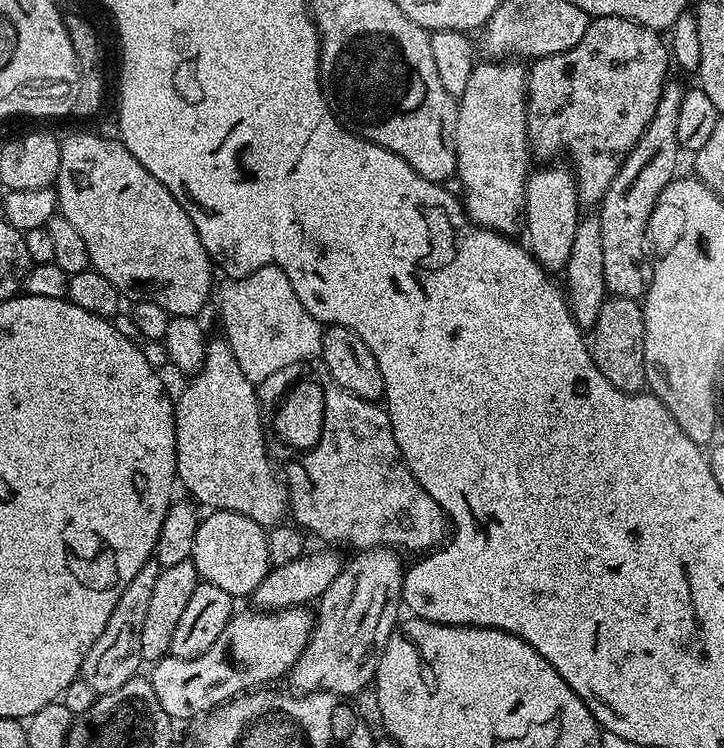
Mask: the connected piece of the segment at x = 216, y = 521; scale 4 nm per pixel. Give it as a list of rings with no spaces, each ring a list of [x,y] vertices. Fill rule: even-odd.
[[[209,511],[201,519],[198,534],[194,534],[194,550],[192,565],[196,567],[196,575],[205,584],[218,586],[218,590],[226,590],[234,598],[251,597],[252,591],[260,585],[270,571],[268,562],[268,533],[258,522],[246,518],[237,512]]]

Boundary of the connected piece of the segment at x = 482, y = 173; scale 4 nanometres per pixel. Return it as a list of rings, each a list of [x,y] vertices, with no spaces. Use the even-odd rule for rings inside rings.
[[[520,62],[477,63],[470,74],[466,90],[458,98],[456,110],[456,176],[464,187],[462,203],[468,213],[468,219],[488,228],[492,232],[512,234],[522,224],[524,214],[524,189],[530,175],[528,156],[528,77],[526,68]]]

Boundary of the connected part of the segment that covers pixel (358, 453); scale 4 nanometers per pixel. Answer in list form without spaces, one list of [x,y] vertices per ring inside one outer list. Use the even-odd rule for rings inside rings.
[[[319,358],[294,362],[294,366],[286,366],[286,370],[278,370],[278,374],[270,374],[270,378],[266,378],[258,385],[256,393],[260,399],[260,410],[267,428],[266,439],[271,455],[278,461],[279,467],[282,469],[283,479],[289,489],[294,490],[294,516],[296,512],[297,520],[295,520],[295,523],[301,529],[307,530],[309,533],[312,531],[314,535],[321,536],[324,540],[329,540],[332,543],[329,545],[353,544],[353,549],[356,550],[395,548],[403,550],[405,553],[408,551],[424,554],[429,550],[435,549],[445,539],[446,517],[444,511],[438,506],[438,502],[434,502],[434,498],[430,498],[430,494],[426,494],[426,490],[422,490],[422,486],[416,481],[414,474],[406,466],[406,462],[398,450],[398,442],[394,442],[394,430],[392,429],[388,413],[379,403],[358,398],[354,394],[350,394],[342,386],[338,386],[338,382],[334,382],[328,367]]]

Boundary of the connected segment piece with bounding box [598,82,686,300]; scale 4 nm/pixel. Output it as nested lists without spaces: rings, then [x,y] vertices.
[[[665,83],[658,98],[658,110],[654,110],[654,118],[650,118],[650,126],[646,126],[642,138],[638,138],[638,142],[622,162],[614,182],[606,190],[604,199],[599,205],[602,263],[606,270],[604,281],[612,296],[640,300],[648,291],[653,265],[650,260],[648,264],[648,256],[644,253],[644,235],[648,232],[648,223],[652,220],[652,211],[655,210],[660,195],[662,197],[665,195],[668,185],[677,175],[676,159],[682,156],[682,149],[676,137],[678,109],[685,91],[685,85]]]

